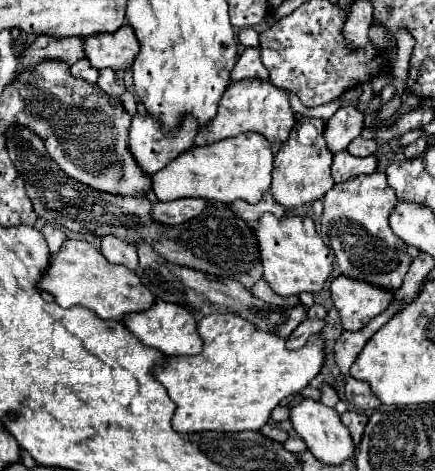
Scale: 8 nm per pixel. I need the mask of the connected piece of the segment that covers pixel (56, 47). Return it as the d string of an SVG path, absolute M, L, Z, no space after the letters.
M39 35L23 53L17 71L21 71L27 65L35 65L43 59L61 59L69 65L77 63L85 57L83 51L83 39L71 37L71 39L55 39L51 35Z

